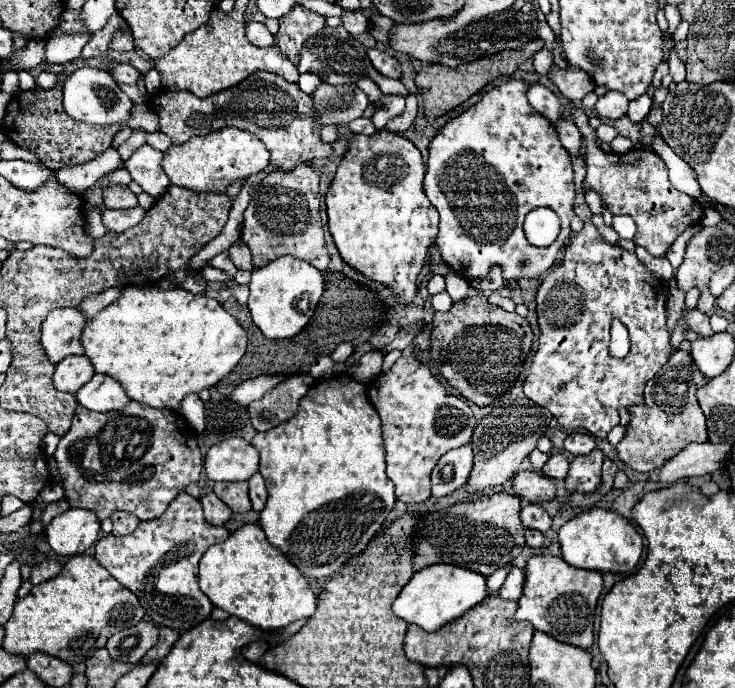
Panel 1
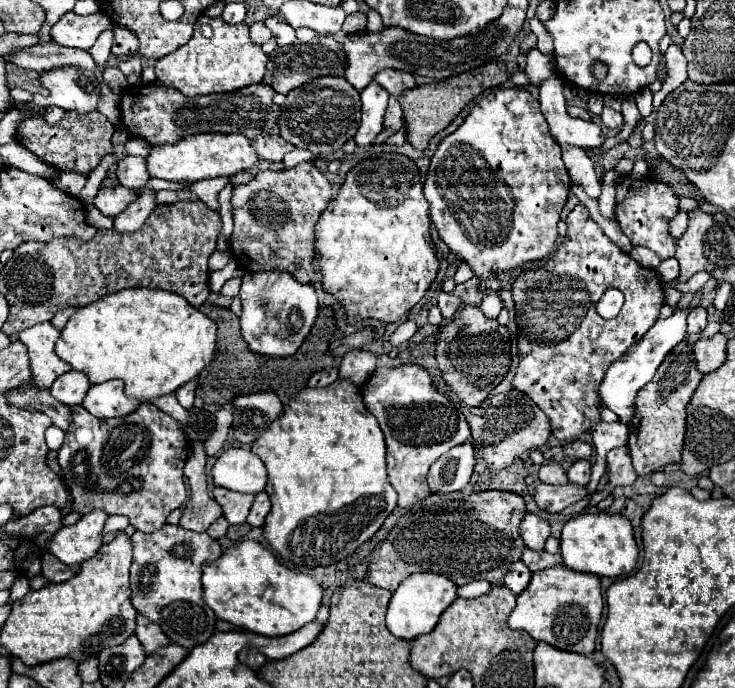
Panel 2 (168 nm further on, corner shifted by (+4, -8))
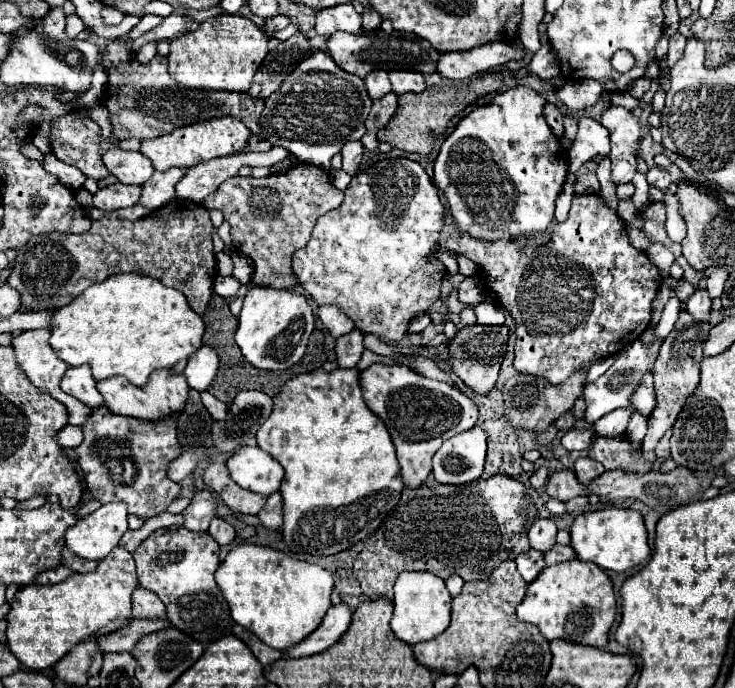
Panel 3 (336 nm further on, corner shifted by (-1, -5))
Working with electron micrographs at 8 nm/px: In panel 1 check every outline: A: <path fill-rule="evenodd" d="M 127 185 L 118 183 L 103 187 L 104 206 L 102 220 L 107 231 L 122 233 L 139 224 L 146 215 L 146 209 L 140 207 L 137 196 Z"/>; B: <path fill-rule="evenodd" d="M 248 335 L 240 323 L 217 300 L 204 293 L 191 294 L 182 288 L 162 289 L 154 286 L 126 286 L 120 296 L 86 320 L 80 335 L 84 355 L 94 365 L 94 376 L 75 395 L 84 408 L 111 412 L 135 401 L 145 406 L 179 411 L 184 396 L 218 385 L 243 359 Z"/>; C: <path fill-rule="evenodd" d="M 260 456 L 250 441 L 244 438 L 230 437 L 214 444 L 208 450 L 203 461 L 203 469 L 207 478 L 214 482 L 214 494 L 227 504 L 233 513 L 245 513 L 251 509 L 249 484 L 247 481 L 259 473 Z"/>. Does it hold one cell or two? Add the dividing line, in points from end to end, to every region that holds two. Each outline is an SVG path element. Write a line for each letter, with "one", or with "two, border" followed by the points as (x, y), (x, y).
A: two, border (139, 205), (129, 208), (106, 208)
B: two, border (95, 373), (105, 373), (116, 379), (130, 401)
C: two, border (246, 481), (217, 480), (214, 483)

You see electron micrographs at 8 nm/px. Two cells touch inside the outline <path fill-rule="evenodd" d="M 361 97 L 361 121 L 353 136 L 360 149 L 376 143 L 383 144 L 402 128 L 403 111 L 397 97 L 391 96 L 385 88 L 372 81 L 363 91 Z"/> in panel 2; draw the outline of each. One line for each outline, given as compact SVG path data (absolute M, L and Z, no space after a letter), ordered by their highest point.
M372 81L359 94L361 97L361 121L353 139L360 149L364 149L375 143L376 137L383 129L384 116L391 94L375 81Z
M389 96L389 104L387 112L384 116L383 129L376 137L376 144L387 143L392 135L399 132L404 124L403 111L400 107L399 100L395 96Z

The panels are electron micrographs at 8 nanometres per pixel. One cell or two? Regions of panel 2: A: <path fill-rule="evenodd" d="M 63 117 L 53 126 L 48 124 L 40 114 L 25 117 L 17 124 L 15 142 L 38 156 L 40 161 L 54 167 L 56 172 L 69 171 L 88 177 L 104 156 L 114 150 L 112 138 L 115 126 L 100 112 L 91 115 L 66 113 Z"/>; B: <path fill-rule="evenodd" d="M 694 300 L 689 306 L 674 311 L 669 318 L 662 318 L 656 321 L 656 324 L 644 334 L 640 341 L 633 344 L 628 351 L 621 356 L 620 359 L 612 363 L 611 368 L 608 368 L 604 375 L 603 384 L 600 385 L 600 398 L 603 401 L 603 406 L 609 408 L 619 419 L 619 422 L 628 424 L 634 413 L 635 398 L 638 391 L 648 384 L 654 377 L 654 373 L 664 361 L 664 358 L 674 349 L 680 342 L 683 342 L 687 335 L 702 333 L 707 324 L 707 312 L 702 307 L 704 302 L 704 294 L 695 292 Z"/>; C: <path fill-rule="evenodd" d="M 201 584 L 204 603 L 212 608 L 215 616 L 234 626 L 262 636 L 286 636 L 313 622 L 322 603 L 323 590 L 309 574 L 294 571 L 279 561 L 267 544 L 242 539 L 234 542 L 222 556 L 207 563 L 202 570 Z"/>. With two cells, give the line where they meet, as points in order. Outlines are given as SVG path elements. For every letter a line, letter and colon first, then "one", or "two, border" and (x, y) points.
A: one
B: two, border (701, 307), (695, 307), (688, 314), (686, 318), (687, 334)
C: one

